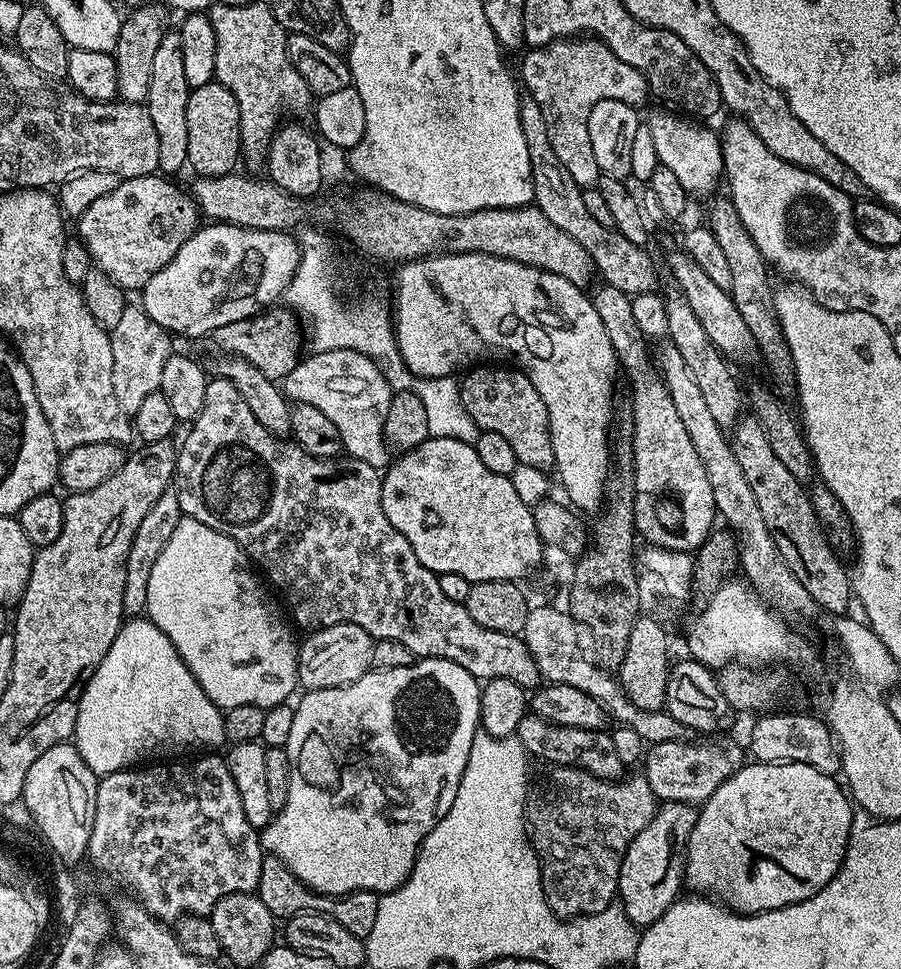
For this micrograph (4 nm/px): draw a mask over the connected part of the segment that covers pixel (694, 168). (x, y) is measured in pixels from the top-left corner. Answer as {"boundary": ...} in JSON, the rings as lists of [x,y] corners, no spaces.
{"boundary":[[[664,110],[668,112],[652,112],[646,116],[647,126],[650,128],[650,135],[654,138],[654,146],[658,149],[658,158],[660,163],[666,165],[671,172],[677,176],[678,182],[682,182],[682,186],[689,194],[689,197],[696,196],[711,197],[716,187],[721,187],[724,175],[724,151],[720,148],[721,137],[716,136],[707,128],[707,123],[697,122],[695,119],[689,118],[684,114],[677,114],[672,110]]]}

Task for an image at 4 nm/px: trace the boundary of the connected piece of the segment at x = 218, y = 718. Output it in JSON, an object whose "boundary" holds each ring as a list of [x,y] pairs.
{"boundary":[[[128,618],[110,642],[106,658],[83,685],[74,743],[86,766],[99,778],[141,762],[175,757],[175,752],[208,754],[223,749],[224,712],[206,698],[198,678],[174,650],[174,642],[153,620]]]}

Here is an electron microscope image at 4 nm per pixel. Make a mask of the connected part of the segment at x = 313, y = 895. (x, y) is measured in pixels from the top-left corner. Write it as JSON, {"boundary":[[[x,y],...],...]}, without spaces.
{"boundary":[[[265,855],[262,862],[262,874],[258,874],[258,886],[255,895],[266,902],[266,910],[274,918],[291,918],[303,912],[317,912],[323,916],[334,918],[350,934],[361,938],[367,938],[370,929],[374,927],[378,915],[378,902],[380,896],[375,892],[351,892],[348,896],[324,896],[321,892],[313,892],[296,877],[276,856]]]}

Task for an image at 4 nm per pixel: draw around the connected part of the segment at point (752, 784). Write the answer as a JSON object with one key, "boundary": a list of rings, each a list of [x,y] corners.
{"boundary":[[[745,763],[744,767],[733,772],[730,778],[726,778],[726,782],[722,782],[722,786],[718,786],[718,790],[714,790],[714,794],[710,794],[708,800],[699,805],[694,830],[688,839],[688,856],[684,860],[684,878],[687,887],[689,889],[692,887],[693,893],[719,898],[727,907],[745,914],[769,912],[802,902],[823,890],[834,878],[834,874],[838,874],[838,870],[844,865],[844,855],[848,849],[848,837],[854,831],[852,812],[854,813],[853,801],[835,775],[822,770],[814,770],[814,766],[806,766],[805,764]]]}

